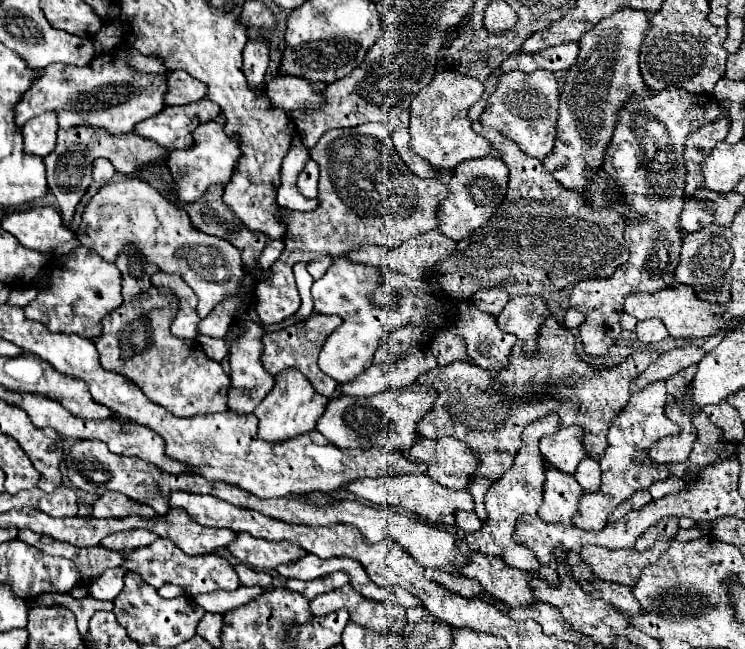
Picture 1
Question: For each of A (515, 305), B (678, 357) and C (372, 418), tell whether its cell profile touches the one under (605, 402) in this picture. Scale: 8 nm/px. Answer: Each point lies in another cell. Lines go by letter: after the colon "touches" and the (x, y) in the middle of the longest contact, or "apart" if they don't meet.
A: touches (537, 341)
B: touches (640, 374)
C: touches (431, 407)

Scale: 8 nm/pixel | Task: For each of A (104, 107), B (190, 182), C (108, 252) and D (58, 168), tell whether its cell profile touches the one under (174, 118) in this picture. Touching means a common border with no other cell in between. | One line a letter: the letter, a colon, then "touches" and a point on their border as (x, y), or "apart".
A: touches (148, 118)
B: touches (193, 136)
C: apart
D: touches (151, 140)

